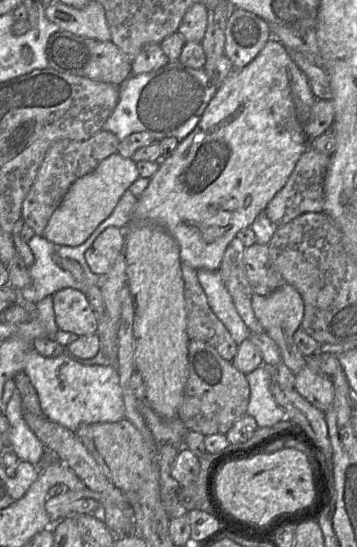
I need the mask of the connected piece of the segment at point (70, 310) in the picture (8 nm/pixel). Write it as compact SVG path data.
M64 288L53 295L53 308L58 329L87 336L97 333L98 320L85 294Z

